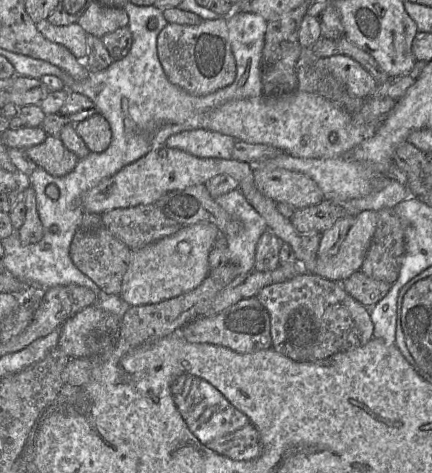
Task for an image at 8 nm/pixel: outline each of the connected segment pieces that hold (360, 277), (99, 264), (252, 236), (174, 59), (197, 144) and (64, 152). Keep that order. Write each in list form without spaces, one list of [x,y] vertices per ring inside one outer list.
[[[361,271],[341,281],[342,288],[368,311],[389,292],[392,284],[372,279]]]
[[[103,224],[97,230],[78,229],[72,239],[69,255],[73,264],[105,294],[119,295],[130,267],[132,251],[114,237]]]
[[[239,189],[217,197],[215,202],[230,214],[223,234],[228,242],[228,263],[237,265],[240,274],[254,270],[258,240],[268,230],[266,221]]]
[[[227,17],[202,20],[197,25],[167,23],[157,37],[159,62],[168,80],[193,96],[204,96],[230,85],[236,76]]]
[[[199,128],[171,135],[165,146],[180,149],[199,158],[232,159],[236,141],[232,136]]]
[[[48,135],[44,142],[25,149],[25,152],[38,167],[53,176],[69,174],[79,161],[58,136]]]

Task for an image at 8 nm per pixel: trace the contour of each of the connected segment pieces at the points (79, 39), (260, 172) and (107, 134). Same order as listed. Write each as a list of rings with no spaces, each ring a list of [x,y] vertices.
[[[43,19],[36,23],[36,28],[47,40],[66,47],[76,59],[86,58],[86,32],[79,24],[55,26]]]
[[[255,165],[253,177],[257,189],[276,203],[285,203],[296,210],[324,200],[318,185],[305,174],[283,168]]]
[[[100,113],[84,119],[74,126],[90,152],[101,153],[109,147],[112,139],[111,127]]]

